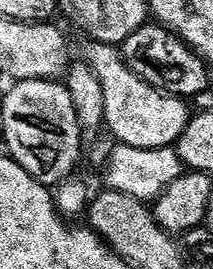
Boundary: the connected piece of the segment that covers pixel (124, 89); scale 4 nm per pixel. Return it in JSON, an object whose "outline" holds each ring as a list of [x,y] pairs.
{"outline":[[[91,41],[83,49],[82,60],[91,66],[93,75],[99,80],[103,92],[103,124],[106,132],[111,132],[118,144],[137,147],[138,149],[165,149],[176,144],[183,128],[191,122],[192,110],[187,110],[188,102],[182,97],[170,97],[160,89],[141,80],[136,73],[129,71],[124,64],[121,53],[116,46],[106,45],[100,41]]]}

